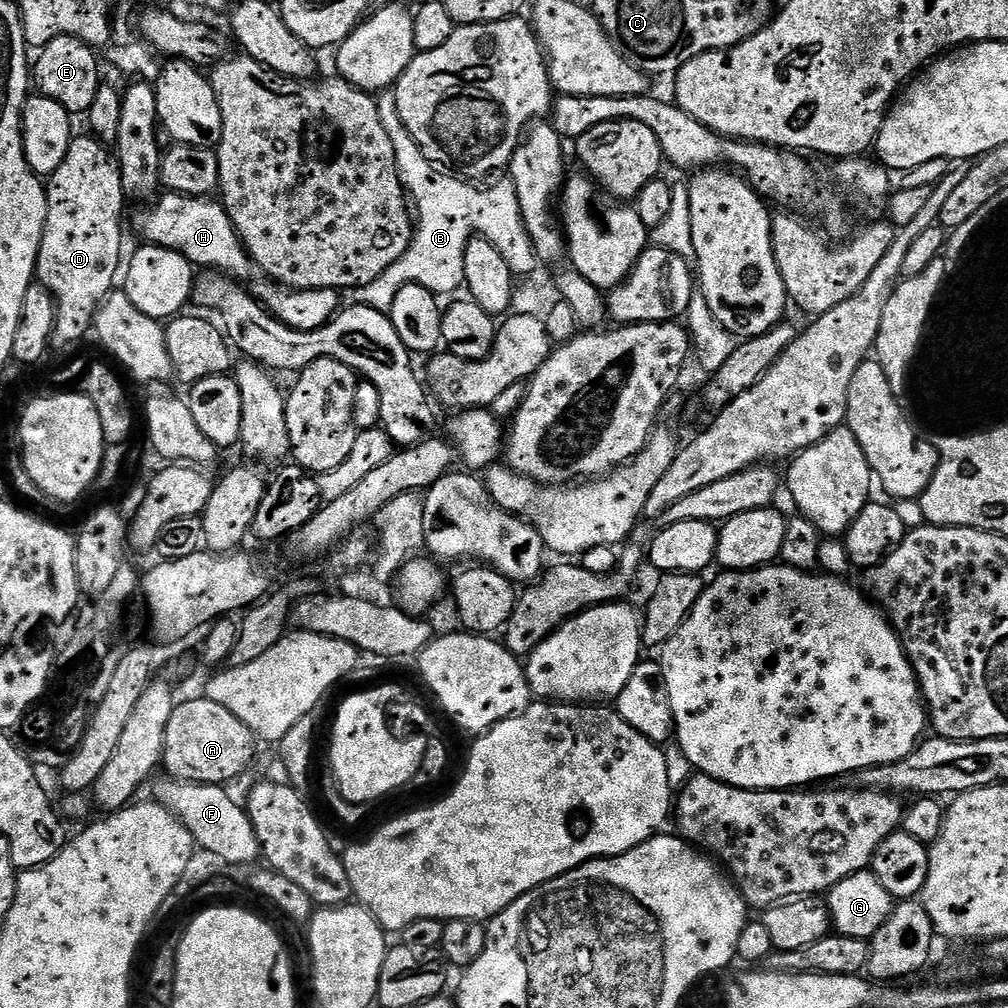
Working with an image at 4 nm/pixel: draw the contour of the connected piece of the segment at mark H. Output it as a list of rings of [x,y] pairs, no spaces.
[[[164,194],[164,197],[157,202],[153,208],[148,208],[144,212],[144,217],[140,220],[140,232],[145,236],[144,240],[149,245],[169,248],[171,251],[180,252],[181,255],[200,270],[215,270],[237,281],[245,282],[254,273],[252,259],[248,257],[248,252],[244,249],[244,244],[240,240],[240,235],[234,230],[230,218],[226,214],[223,203],[215,199],[202,196],[182,196],[179,194]]]

